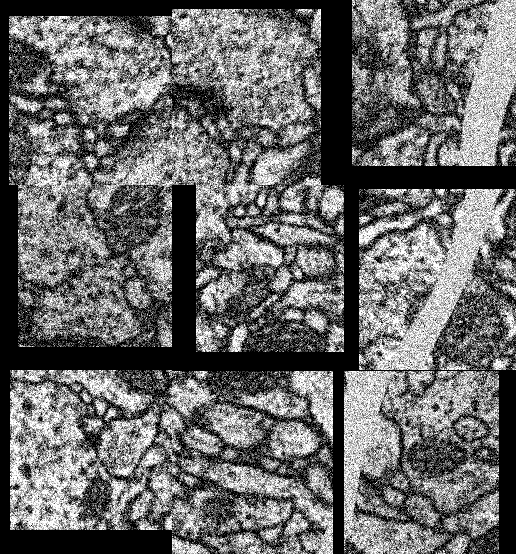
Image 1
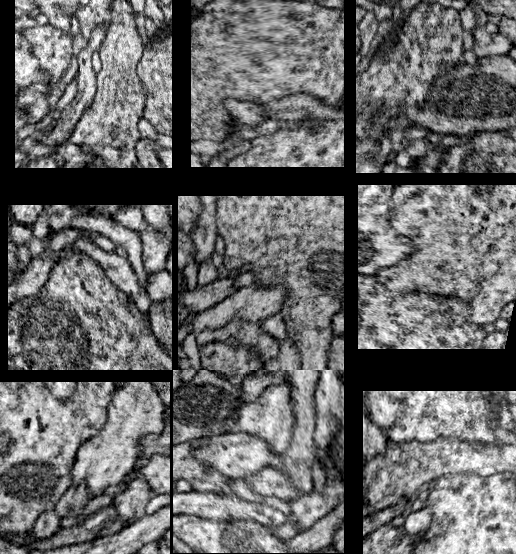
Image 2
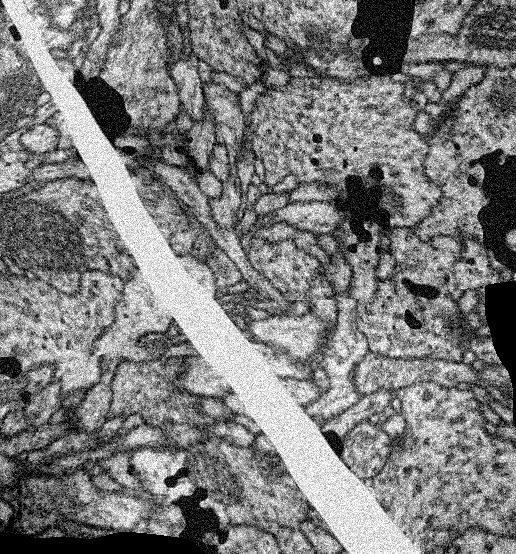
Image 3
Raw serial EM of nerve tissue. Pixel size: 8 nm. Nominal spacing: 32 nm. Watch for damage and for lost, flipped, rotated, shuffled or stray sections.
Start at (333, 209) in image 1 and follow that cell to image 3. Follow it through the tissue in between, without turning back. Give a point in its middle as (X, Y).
(199, 145)

